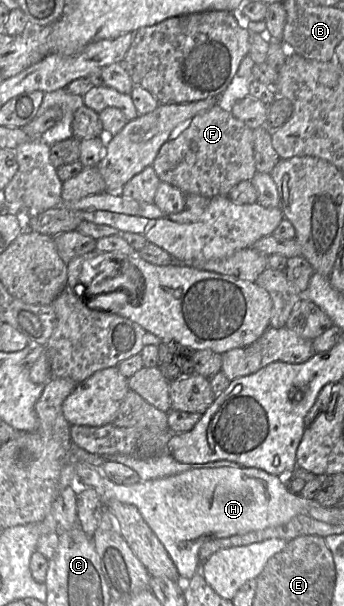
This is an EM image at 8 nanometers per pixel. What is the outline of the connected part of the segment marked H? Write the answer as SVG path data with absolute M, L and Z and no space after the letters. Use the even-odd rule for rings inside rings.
M72 460L70 464L80 485L96 489L104 500L115 499L139 510L174 562L179 578L185 582L201 572L199 550L205 542L279 526L318 505L314 500L291 492L282 478L253 467L191 469L164 478L122 485L86 462Z

